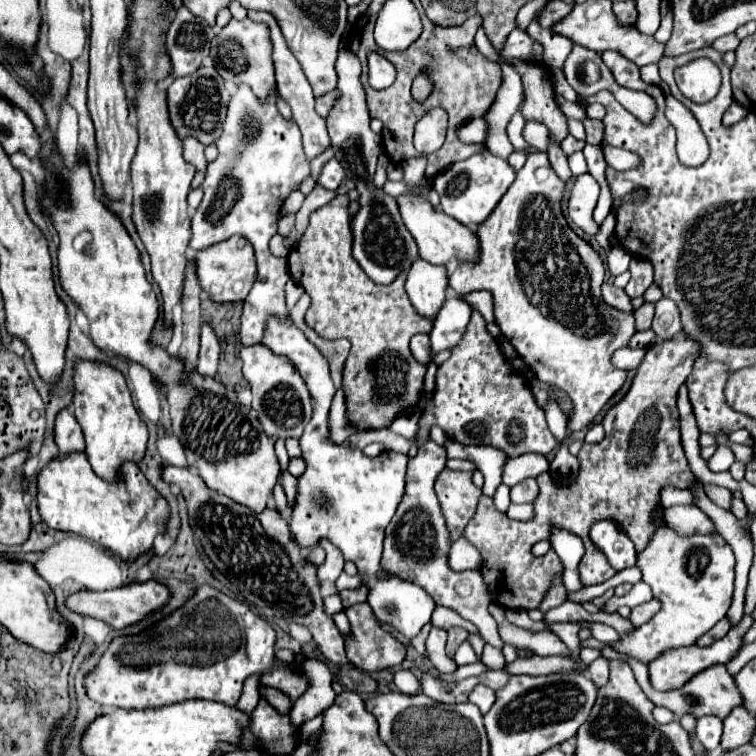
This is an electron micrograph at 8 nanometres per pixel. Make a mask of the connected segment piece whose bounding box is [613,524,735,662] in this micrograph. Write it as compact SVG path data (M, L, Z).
M661 524L655 528L647 548L637 554L635 566L639 566L643 582L651 586L653 598L661 602L661 610L647 624L635 628L633 634L623 634L613 648L641 662L651 662L667 650L693 646L731 606L735 558L721 558L721 536L717 532L679 536L669 524Z

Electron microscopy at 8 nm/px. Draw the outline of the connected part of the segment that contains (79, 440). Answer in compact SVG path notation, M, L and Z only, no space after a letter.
M61 410L57 414L57 422L55 422L55 442L59 446L61 456L69 456L69 454L75 454L75 452L83 452L83 448L85 448L83 432L81 432L75 416L69 410Z

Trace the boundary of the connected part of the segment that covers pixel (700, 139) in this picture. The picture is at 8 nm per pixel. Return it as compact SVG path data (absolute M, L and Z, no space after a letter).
M671 94L665 100L665 116L677 130L677 154L683 164L699 166L709 156L707 140L693 114Z

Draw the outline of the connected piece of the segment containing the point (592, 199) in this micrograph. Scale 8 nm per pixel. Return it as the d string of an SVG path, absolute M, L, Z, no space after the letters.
M583 174L575 180L569 198L569 218L587 234L597 236L599 224L593 220L593 210L599 198L599 184L591 174Z

